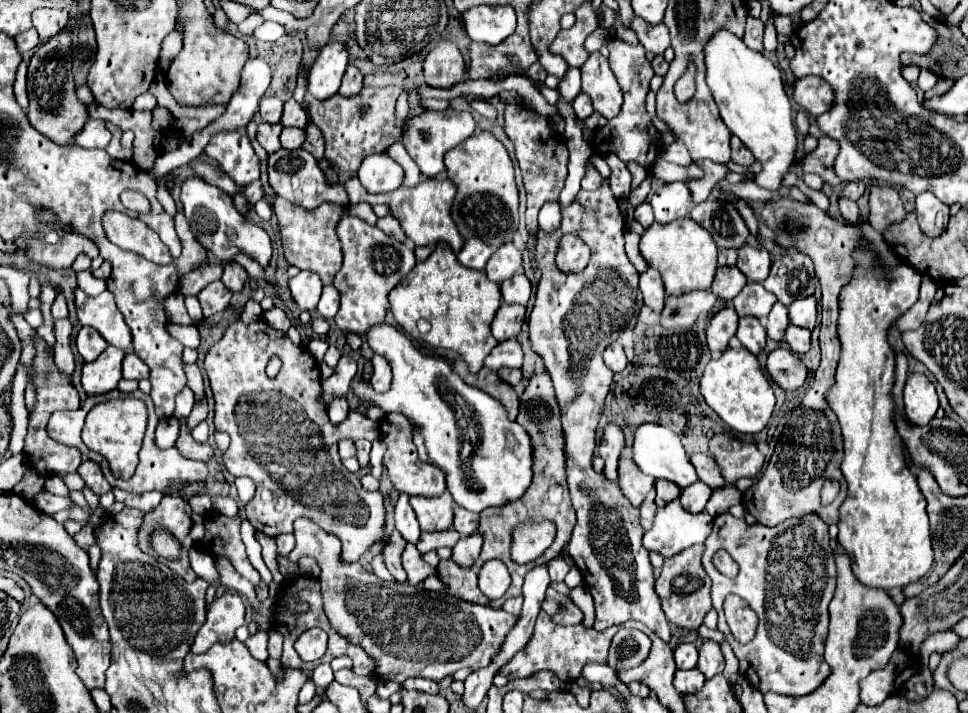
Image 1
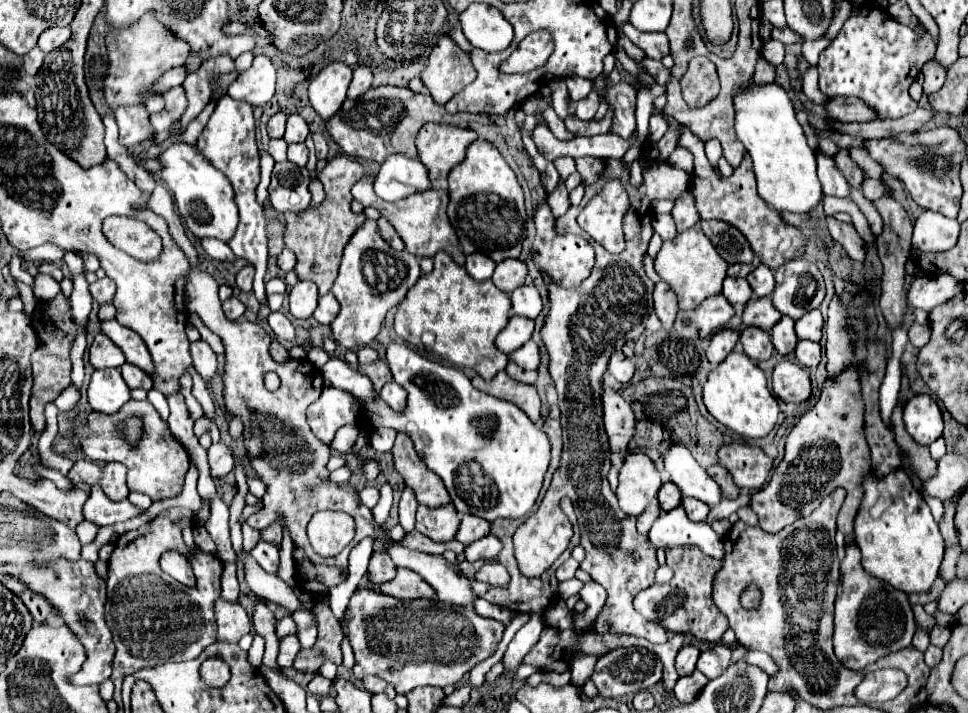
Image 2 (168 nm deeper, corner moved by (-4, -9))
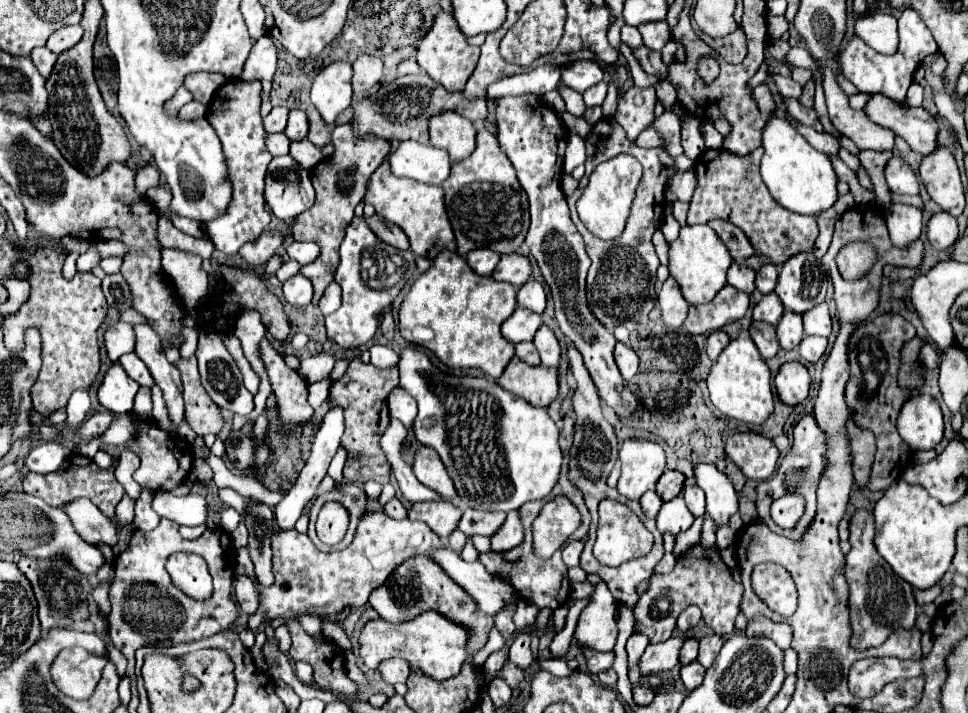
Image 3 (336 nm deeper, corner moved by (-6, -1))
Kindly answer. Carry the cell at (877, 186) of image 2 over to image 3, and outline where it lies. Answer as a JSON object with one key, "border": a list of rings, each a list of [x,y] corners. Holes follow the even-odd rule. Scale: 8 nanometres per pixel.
{"border":[[[893,156],[887,162],[885,180],[887,180],[893,194],[919,194],[921,182],[919,182],[917,174],[897,156]]]}

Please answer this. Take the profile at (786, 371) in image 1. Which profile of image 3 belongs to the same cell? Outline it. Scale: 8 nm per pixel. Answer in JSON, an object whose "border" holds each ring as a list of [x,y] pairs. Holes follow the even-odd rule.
{"border":[[[787,362],[779,368],[775,376],[775,386],[781,402],[795,406],[807,398],[811,378],[801,362]]]}

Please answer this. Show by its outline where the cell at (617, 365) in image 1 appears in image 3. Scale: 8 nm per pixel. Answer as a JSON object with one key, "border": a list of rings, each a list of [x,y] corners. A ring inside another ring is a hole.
{"border":[[[617,342],[615,346],[615,362],[619,366],[619,372],[625,380],[631,380],[637,374],[637,366],[639,366],[639,358],[633,352],[633,348]]]}

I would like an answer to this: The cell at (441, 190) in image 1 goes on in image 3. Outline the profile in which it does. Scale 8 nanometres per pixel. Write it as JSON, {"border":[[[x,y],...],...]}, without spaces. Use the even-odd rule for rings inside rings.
{"border":[[[383,162],[369,178],[365,202],[371,204],[379,216],[397,224],[407,234],[415,256],[433,260],[443,248],[447,248],[451,252],[455,250],[455,236],[453,236],[453,228],[451,228],[451,222],[445,212],[441,186],[421,184],[421,182],[415,182],[409,178],[397,178],[389,170],[385,170],[385,162]]]}

